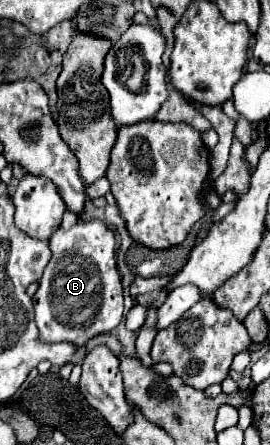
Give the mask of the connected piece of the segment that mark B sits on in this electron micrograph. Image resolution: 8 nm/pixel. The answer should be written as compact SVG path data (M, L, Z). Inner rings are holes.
M99 218L79 220L69 230L55 230L49 246L51 262L45 266L39 290L33 296L39 340L85 346L91 338L117 328L123 318L123 284L115 260L113 230ZM63 256L73 258L71 262L63 262Z

